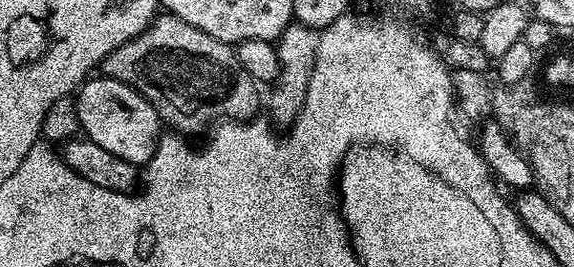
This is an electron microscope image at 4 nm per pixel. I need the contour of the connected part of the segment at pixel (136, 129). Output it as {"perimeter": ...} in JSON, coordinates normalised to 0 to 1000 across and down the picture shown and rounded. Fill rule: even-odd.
{"perimeter":[[[169,277],[134,333],[131,371],[141,494],[159,532],[166,532],[166,547],[179,547],[179,562],[200,577],[200,592],[214,592],[214,607],[228,607],[240,622],[260,610],[282,521],[284,468],[270,397],[263,397],[263,382],[256,382],[249,352],[221,322],[221,307],[207,307],[192,285]]]}

